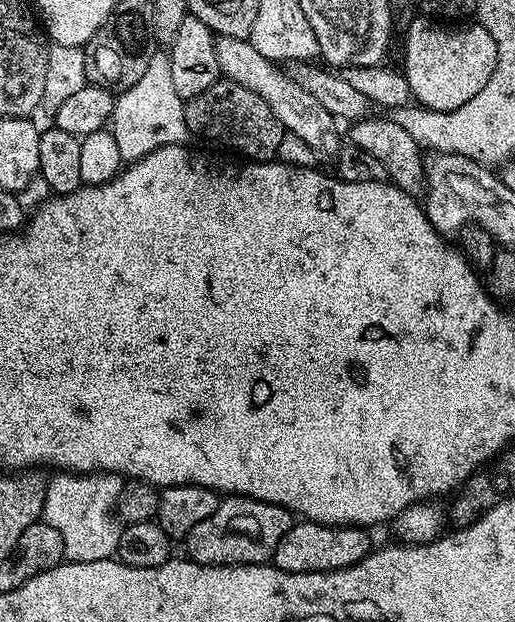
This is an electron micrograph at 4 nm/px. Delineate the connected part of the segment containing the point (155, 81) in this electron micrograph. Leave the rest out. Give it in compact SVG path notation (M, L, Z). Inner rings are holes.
M169 59L151 60L145 74L141 74L141 79L115 96L115 109L109 121L109 131L113 138L117 138L117 146L121 149L121 158L125 162L140 160L155 148L166 144L183 144L188 139L185 101L173 87L173 70L169 67Z

